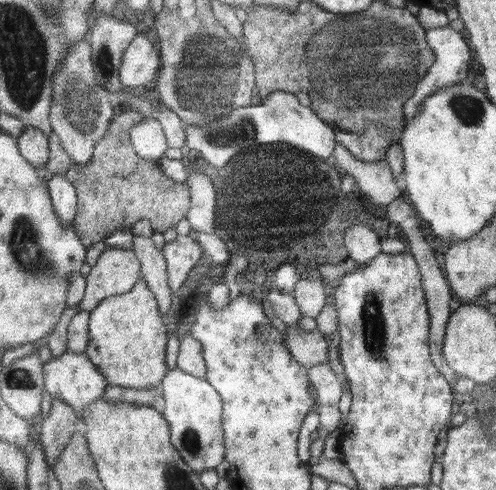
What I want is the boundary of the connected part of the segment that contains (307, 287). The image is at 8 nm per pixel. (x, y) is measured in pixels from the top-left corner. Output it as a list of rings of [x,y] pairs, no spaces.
[[[298,279],[291,295],[295,298],[302,317],[316,318],[320,314],[326,304],[329,289],[323,281]]]

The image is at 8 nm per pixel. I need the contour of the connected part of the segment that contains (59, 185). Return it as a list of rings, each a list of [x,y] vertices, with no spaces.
[[[56,174],[50,181],[56,214],[64,222],[64,226],[72,226],[78,216],[79,194],[76,186],[70,182],[67,174]]]

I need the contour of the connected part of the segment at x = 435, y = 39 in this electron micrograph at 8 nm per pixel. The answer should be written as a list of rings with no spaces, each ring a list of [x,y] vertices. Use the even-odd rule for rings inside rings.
[[[449,26],[430,28],[426,29],[426,41],[428,41],[428,45],[434,51],[435,61],[432,63],[430,69],[426,71],[424,78],[418,81],[412,96],[405,102],[402,114],[402,132],[404,131],[404,127],[406,127],[406,123],[408,123],[408,119],[412,119],[418,113],[418,109],[420,109],[424,98],[440,89],[440,87],[466,81],[467,71],[470,68],[469,62],[472,60],[472,52],[470,52],[470,45],[465,33],[456,31]]]

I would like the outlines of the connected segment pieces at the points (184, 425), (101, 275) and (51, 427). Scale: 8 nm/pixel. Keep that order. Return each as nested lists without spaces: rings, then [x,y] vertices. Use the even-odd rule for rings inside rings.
[[[178,368],[163,381],[162,392],[167,399],[165,417],[170,421],[172,442],[196,473],[216,468],[224,460],[222,432],[222,400],[218,391],[206,379],[197,378]]]
[[[107,248],[86,280],[86,296],[78,311],[92,312],[102,301],[132,292],[143,276],[143,264],[134,249]]]
[[[53,398],[52,409],[41,428],[41,441],[44,443],[48,461],[53,469],[62,452],[72,442],[72,437],[76,433],[76,424],[80,421],[82,418],[69,402]]]

